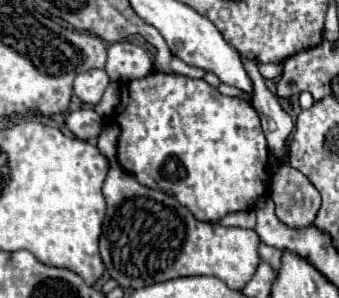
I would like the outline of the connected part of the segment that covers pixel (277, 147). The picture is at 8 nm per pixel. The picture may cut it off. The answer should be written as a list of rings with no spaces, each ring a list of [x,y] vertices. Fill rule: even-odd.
[[[243,58],[243,62],[247,62],[247,72],[251,74],[251,80],[255,82],[255,98],[251,98],[251,104],[261,118],[261,126],[267,138],[269,152],[281,164],[285,162],[285,150],[287,150],[287,140],[293,132],[293,120],[283,110],[279,98],[267,90],[265,80],[259,74],[257,66],[249,58]]]

